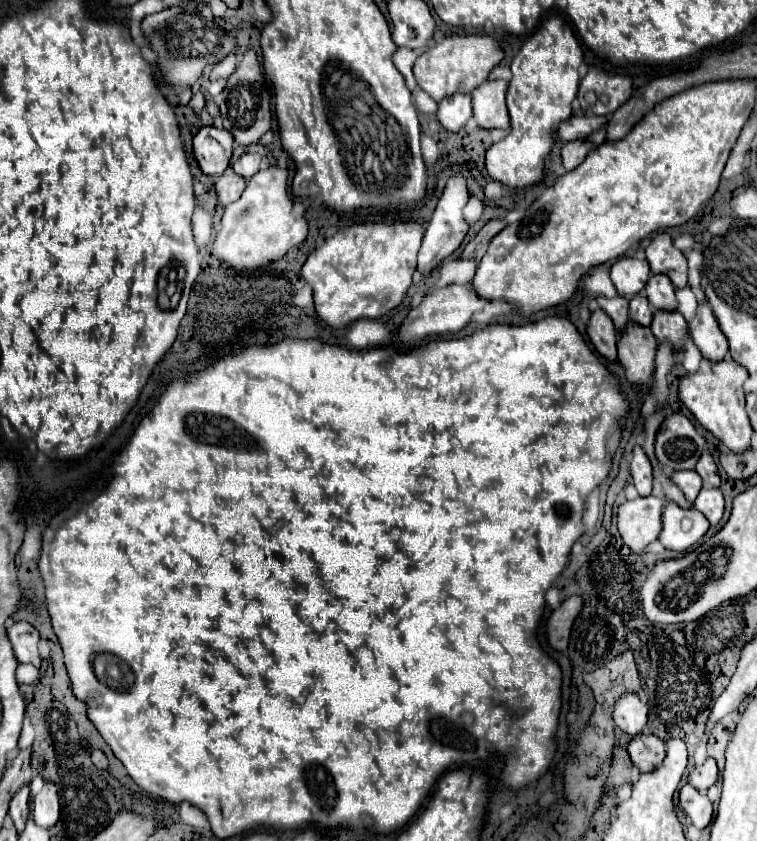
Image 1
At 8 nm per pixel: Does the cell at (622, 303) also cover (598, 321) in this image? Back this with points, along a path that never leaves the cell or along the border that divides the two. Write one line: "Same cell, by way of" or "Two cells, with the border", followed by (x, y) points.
Two cells, with the border (597, 306), (609, 315), (609, 318), (611, 318), (612, 323), (615, 325), (616, 331), (618, 332)

